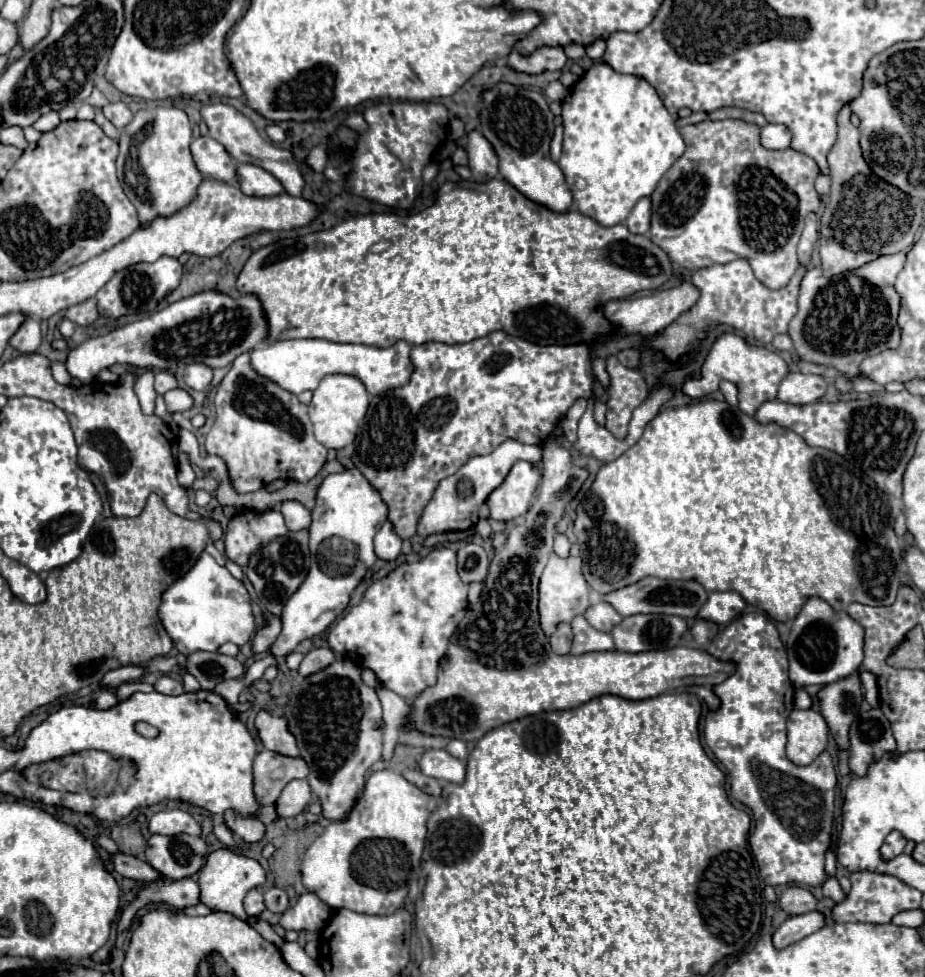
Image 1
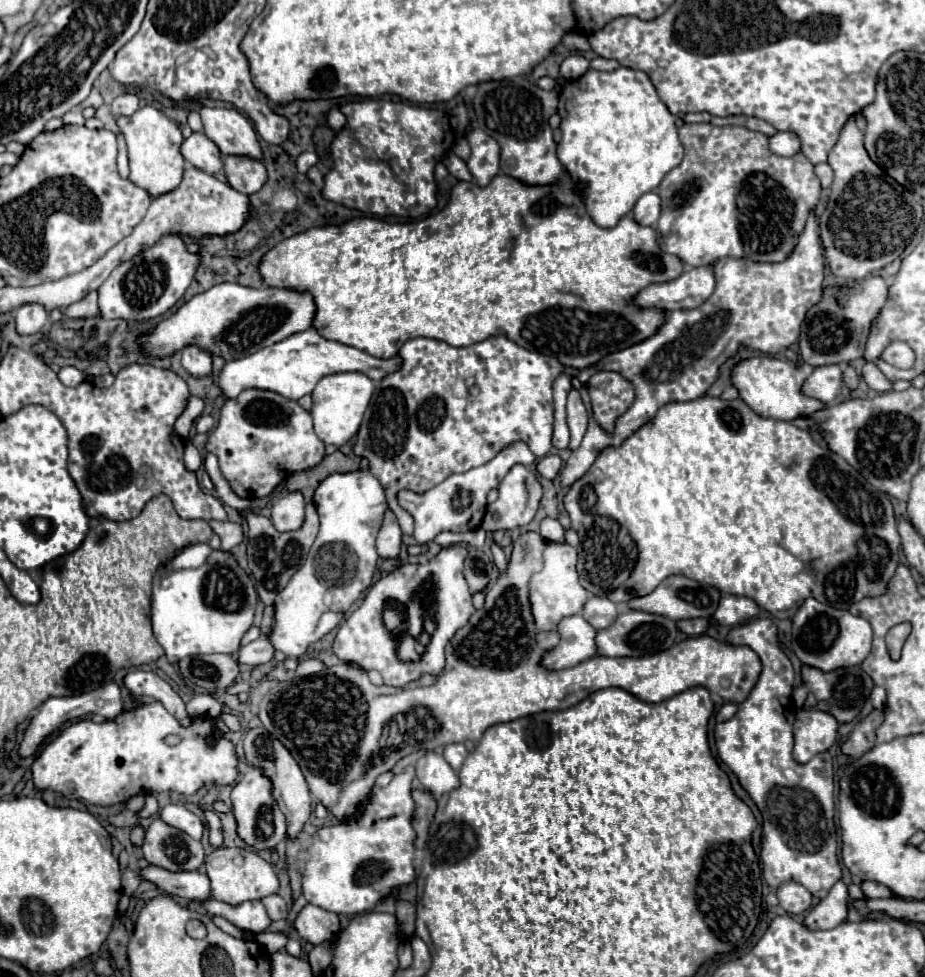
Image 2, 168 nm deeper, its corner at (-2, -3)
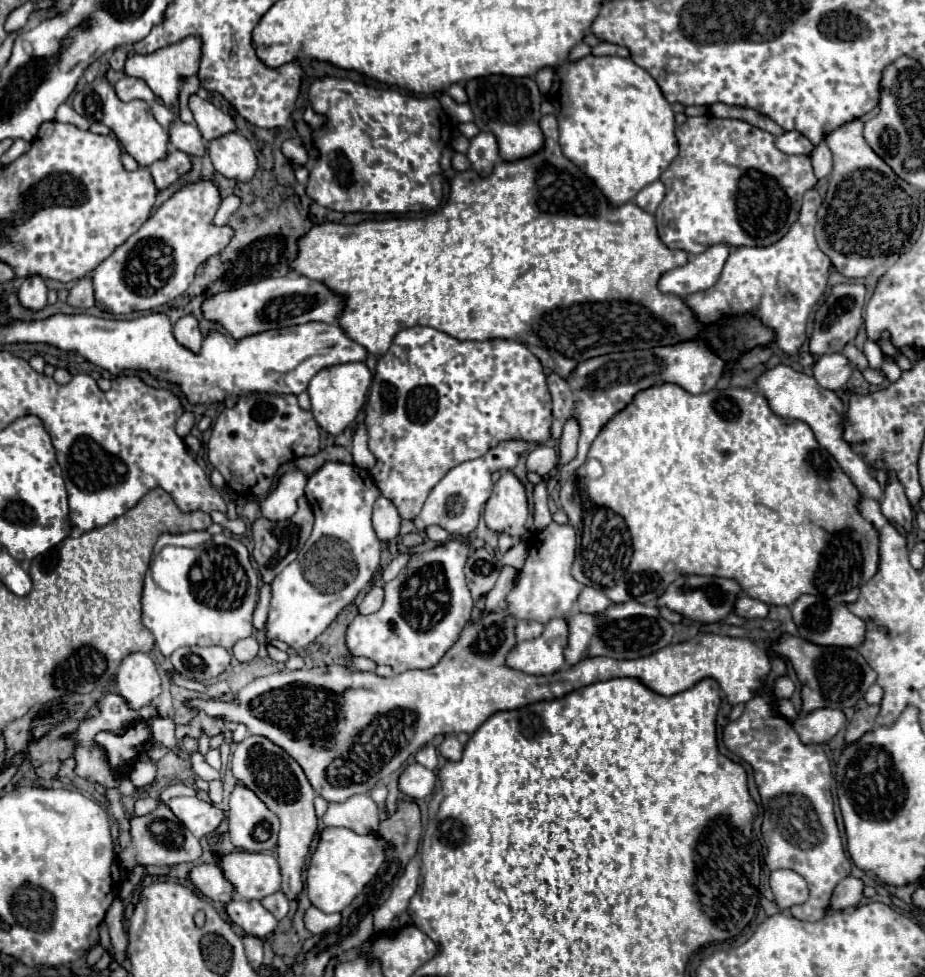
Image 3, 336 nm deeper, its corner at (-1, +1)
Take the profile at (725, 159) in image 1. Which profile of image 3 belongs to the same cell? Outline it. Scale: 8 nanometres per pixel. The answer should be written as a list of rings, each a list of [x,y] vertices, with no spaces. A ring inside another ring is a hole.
[[[699,116],[699,118],[687,118],[685,124],[675,128],[675,136],[679,142],[679,154],[677,158],[671,162],[671,166],[661,174],[661,182],[667,188],[667,194],[663,198],[663,202],[659,204],[657,212],[655,212],[655,220],[657,220],[657,230],[659,230],[659,238],[663,240],[663,244],[667,248],[673,250],[685,250],[689,254],[701,254],[705,248],[715,246],[715,244],[725,244],[725,246],[769,246],[775,244],[777,240],[781,240],[781,236],[785,236],[785,232],[789,232],[789,228],[793,226],[793,222],[799,216],[799,208],[801,208],[801,198],[807,190],[811,190],[817,184],[817,178],[813,174],[809,156],[789,156],[783,154],[781,150],[775,148],[775,136],[759,130],[747,122],[741,120],[729,120],[729,118],[715,118],[715,116]]]

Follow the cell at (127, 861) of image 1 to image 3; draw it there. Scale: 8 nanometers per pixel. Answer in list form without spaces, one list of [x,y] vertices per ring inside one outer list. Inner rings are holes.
[[[201,864],[189,870],[191,884],[213,902],[229,902],[233,898],[231,884],[223,878],[217,864]]]

